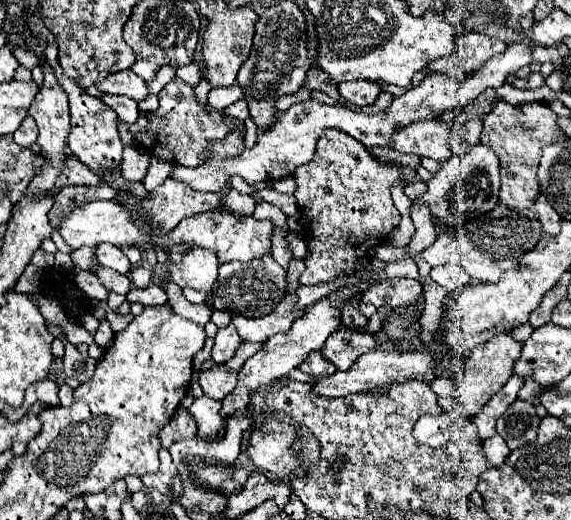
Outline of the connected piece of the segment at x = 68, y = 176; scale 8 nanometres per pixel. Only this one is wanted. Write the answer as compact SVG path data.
M72 154L72 156L66 158L62 174L58 176L58 182L54 184L54 188L50 190L50 196L56 194L62 186L68 186L68 184L72 184L72 186L88 186L88 184L100 184L100 182L108 182L108 180L110 180L108 176L100 180L88 166L82 166L82 162L78 162L78 158L74 158L74 154Z

